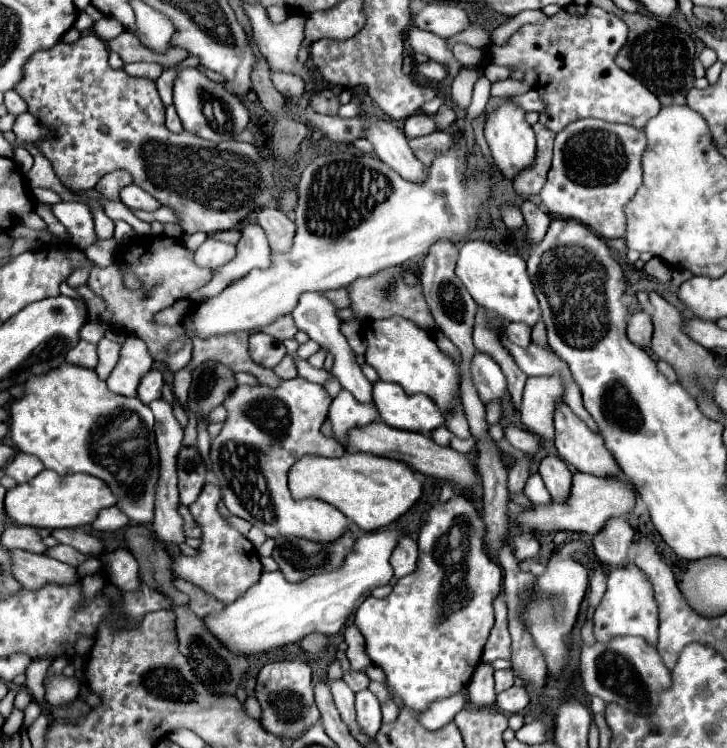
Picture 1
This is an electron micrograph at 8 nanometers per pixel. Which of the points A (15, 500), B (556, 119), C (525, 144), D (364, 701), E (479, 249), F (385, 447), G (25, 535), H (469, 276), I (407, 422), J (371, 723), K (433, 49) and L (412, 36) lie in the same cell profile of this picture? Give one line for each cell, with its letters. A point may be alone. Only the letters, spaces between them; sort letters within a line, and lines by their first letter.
A
B
C
D J
E H
F
G
I
K L

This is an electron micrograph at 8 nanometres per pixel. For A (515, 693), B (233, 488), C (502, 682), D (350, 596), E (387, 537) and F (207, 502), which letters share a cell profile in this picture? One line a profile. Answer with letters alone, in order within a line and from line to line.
A
B
C
D E
F

